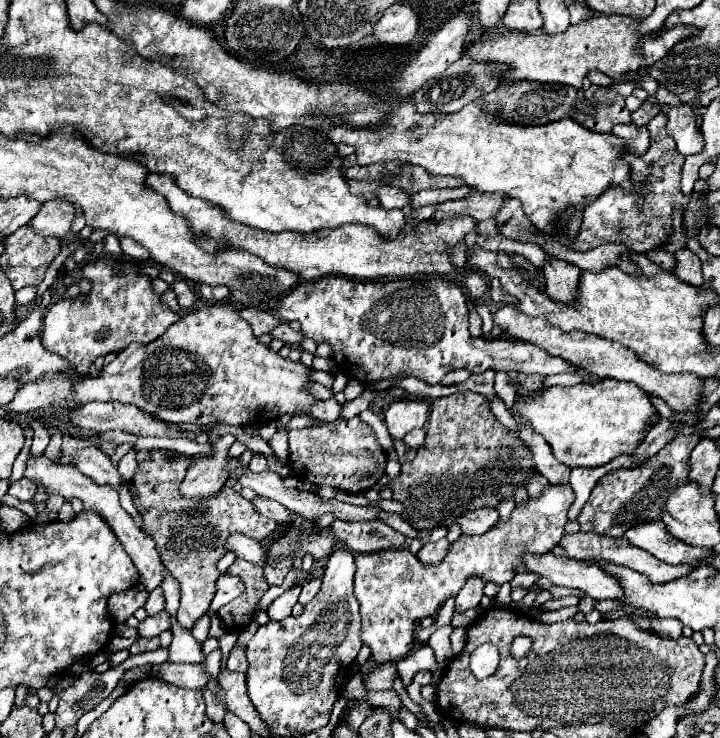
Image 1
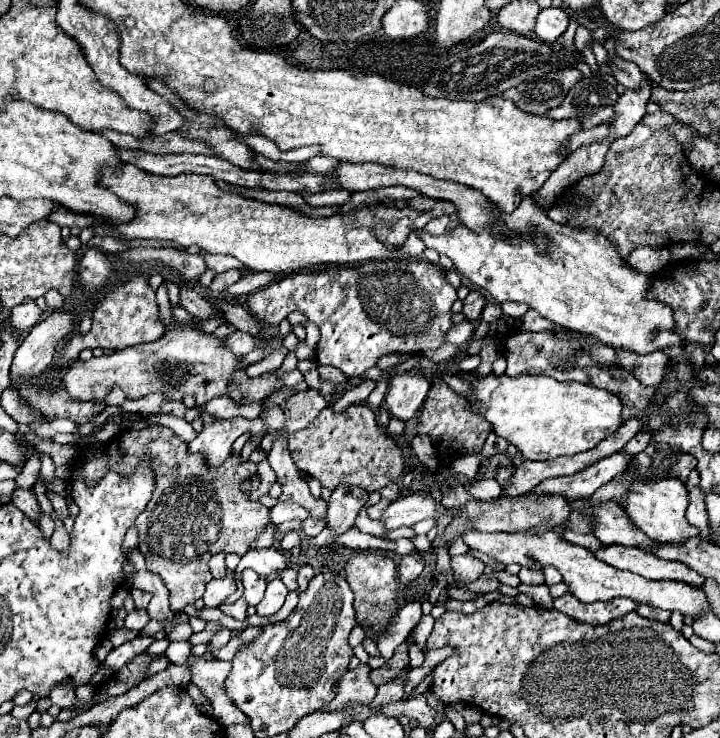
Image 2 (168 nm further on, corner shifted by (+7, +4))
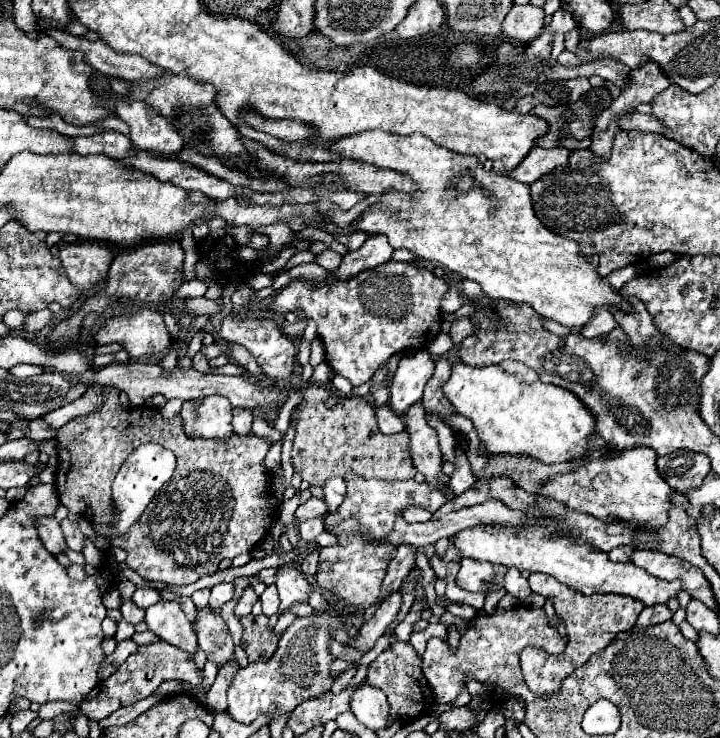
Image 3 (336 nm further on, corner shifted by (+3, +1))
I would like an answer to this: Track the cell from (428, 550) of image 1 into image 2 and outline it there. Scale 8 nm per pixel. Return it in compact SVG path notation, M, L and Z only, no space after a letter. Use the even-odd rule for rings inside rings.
M415 554L403 556L403 558L401 558L401 564L399 564L399 568L397 568L399 584L403 584L403 586L411 584L413 580L419 578L419 574L423 572L423 568L425 568L425 564L421 562L419 556L415 556Z

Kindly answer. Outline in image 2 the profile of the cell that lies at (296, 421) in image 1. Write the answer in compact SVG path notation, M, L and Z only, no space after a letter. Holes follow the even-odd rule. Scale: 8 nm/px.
M233 418L233 420L215 420L211 424L203 424L201 432L197 432L195 440L189 442L189 452L201 452L207 458L209 466L219 466L223 460L231 454L233 442L245 432L245 430L263 430L263 420L245 420L245 418Z

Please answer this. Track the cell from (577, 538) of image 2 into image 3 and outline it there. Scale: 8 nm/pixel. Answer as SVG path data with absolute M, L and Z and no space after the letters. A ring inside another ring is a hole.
M622 545L611 550L608 556L613 562L626 562L629 561L629 557L633 551L634 549L632 547Z

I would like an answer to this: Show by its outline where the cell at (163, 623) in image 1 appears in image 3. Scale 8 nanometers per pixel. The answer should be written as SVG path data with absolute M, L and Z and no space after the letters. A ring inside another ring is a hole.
M131 599L129 601L123 601L121 613L123 613L123 619L127 623L131 623L131 625L137 625L137 623L141 623L145 619L145 611L139 609L139 607L135 607L135 603Z

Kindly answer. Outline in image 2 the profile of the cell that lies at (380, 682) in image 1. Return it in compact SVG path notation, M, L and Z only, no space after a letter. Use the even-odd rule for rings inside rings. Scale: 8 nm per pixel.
M359 664L355 670L347 670L345 676L339 678L339 684L335 684L335 698L331 704L325 704L321 712L335 712L335 710L345 710L347 704L369 704L377 688L369 680L369 666Z

